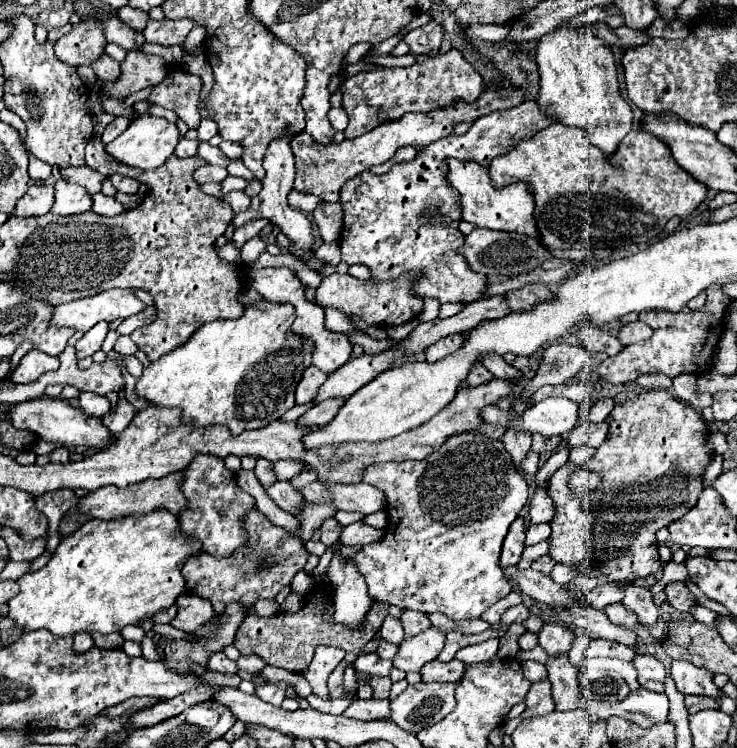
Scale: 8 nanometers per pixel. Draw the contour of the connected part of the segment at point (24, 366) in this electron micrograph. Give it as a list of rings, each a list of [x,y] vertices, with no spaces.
[[[31,350],[29,354],[25,354],[21,358],[19,366],[11,372],[9,380],[15,384],[29,384],[29,382],[35,382],[41,374],[45,374],[49,370],[57,370],[57,368],[59,368],[57,356],[43,354],[41,350]]]

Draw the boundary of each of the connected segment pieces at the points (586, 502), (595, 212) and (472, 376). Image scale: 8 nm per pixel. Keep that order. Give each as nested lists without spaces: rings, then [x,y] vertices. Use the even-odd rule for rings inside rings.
[[[627,390],[627,392],[621,392],[621,394],[617,394],[615,396],[615,400],[617,400],[617,404],[615,404],[615,408],[613,408],[613,412],[609,414],[609,418],[607,418],[607,422],[609,422],[609,434],[607,434],[607,438],[605,438],[605,442],[597,448],[597,454],[585,464],[585,468],[587,470],[593,470],[593,472],[597,472],[599,476],[601,476],[601,484],[593,490],[593,492],[589,492],[589,494],[585,494],[585,496],[577,496],[577,494],[573,494],[571,492],[571,488],[569,488],[569,476],[573,474],[573,470],[575,470],[575,464],[571,464],[571,462],[567,462],[567,464],[563,464],[551,478],[549,478],[549,482],[547,482],[547,494],[551,496],[551,500],[553,500],[553,504],[555,504],[555,516],[551,518],[551,536],[549,536],[549,556],[555,560],[555,562],[561,562],[561,564],[567,564],[567,566],[583,566],[583,564],[597,564],[597,570],[593,570],[595,572],[595,580],[597,580],[597,584],[585,584],[585,572],[579,572],[571,582],[567,582],[565,584],[565,588],[569,588],[571,592],[575,592],[575,594],[587,594],[587,592],[591,592],[591,590],[595,590],[599,584],[603,584],[603,582],[607,582],[607,580],[637,580],[637,578],[645,578],[645,576],[649,576],[649,574],[655,574],[659,568],[661,568],[661,560],[659,560],[659,552],[657,552],[657,538],[655,538],[655,534],[657,534],[657,530],[661,530],[661,528],[667,528],[671,522],[675,522],[677,518],[681,518],[681,516],[685,516],[685,512],[687,510],[691,510],[693,506],[695,506],[695,500],[699,498],[699,492],[703,490],[703,484],[701,484],[701,480],[703,480],[703,474],[705,474],[705,468],[707,468],[707,464],[709,464],[709,460],[711,460],[711,454],[713,452],[709,452],[707,450],[707,436],[709,436],[709,428],[707,428],[707,424],[703,422],[703,418],[697,414],[697,410],[693,410],[691,406],[687,406],[687,404],[683,404],[683,402],[679,402],[677,398],[673,398],[673,394],[671,392],[667,392],[667,390],[649,390],[649,392],[635,392],[635,390]]]
[[[551,124],[537,132],[511,152],[495,158],[489,166],[489,176],[495,188],[513,182],[527,182],[535,200],[535,220],[541,222],[541,240],[551,248],[617,248],[627,250],[633,244],[645,246],[655,240],[673,216],[689,216],[707,196],[707,186],[687,174],[671,156],[665,142],[645,130],[631,130],[617,152],[617,162],[607,160],[599,148],[587,140],[583,128]]]
[[[477,364],[475,368],[471,368],[469,370],[469,376],[467,376],[467,384],[469,386],[479,386],[479,384],[483,384],[483,382],[487,382],[487,380],[491,380],[493,376],[491,376],[491,372],[487,372],[487,368],[483,368],[481,364]]]

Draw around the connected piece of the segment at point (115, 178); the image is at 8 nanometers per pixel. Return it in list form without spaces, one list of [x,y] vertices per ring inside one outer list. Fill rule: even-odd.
[[[113,174],[113,176],[109,176],[109,180],[117,188],[117,192],[125,192],[125,194],[135,194],[139,190],[139,186],[141,186],[137,180],[127,178],[123,174]]]

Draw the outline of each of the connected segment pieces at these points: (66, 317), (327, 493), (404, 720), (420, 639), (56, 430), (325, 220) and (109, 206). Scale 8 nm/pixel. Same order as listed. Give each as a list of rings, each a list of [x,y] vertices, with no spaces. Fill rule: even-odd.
[[[107,290],[95,296],[67,302],[57,306],[53,322],[55,326],[71,326],[79,332],[91,330],[97,322],[113,322],[117,318],[125,320],[133,314],[139,314],[147,308],[133,290]]]
[[[311,482],[299,488],[299,494],[309,502],[331,500],[337,510],[353,510],[363,514],[373,514],[385,508],[385,496],[379,488],[371,484],[341,484],[341,486],[325,486],[321,482]]]
[[[457,683],[409,684],[405,692],[391,698],[391,722],[407,732],[419,732],[437,724],[455,708]]]
[[[431,626],[429,630],[423,630],[417,636],[403,640],[399,644],[399,652],[393,658],[393,666],[405,672],[421,670],[423,664],[439,656],[439,652],[443,650],[443,642],[445,642],[445,634]]]
[[[39,396],[27,402],[13,404],[9,410],[9,420],[15,428],[19,430],[29,430],[39,434],[43,440],[53,440],[53,442],[63,442],[65,446],[75,444],[81,446],[85,444],[87,448],[105,448],[109,444],[111,432],[101,424],[99,418],[93,418],[85,414],[81,408],[71,406],[67,400],[61,398],[49,398],[49,396]]]
[[[323,202],[313,212],[313,220],[315,220],[319,234],[325,242],[339,240],[339,232],[341,232],[341,226],[343,226],[343,208],[341,208],[339,202],[335,202],[335,204]]]
[[[101,192],[93,196],[93,212],[101,214],[101,216],[117,216],[121,214],[125,208],[121,202],[117,202],[115,198],[107,198]]]

